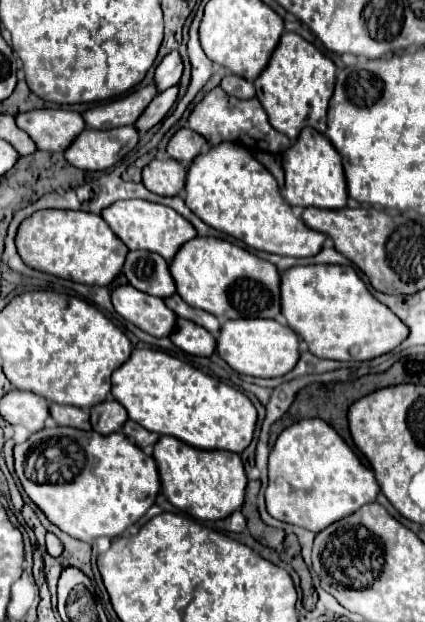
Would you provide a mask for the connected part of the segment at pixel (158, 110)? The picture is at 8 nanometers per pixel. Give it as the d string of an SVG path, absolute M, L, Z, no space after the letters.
M172 85L172 87L168 87L166 91L162 91L162 93L158 93L154 99L152 99L152 103L146 107L146 111L142 113L142 119L138 119L138 123L136 123L136 127L144 133L144 131L148 131L148 129L152 129L156 123L160 123L166 115L168 115L168 111L172 109L172 105L176 103L176 99L178 99L178 87L180 85Z

